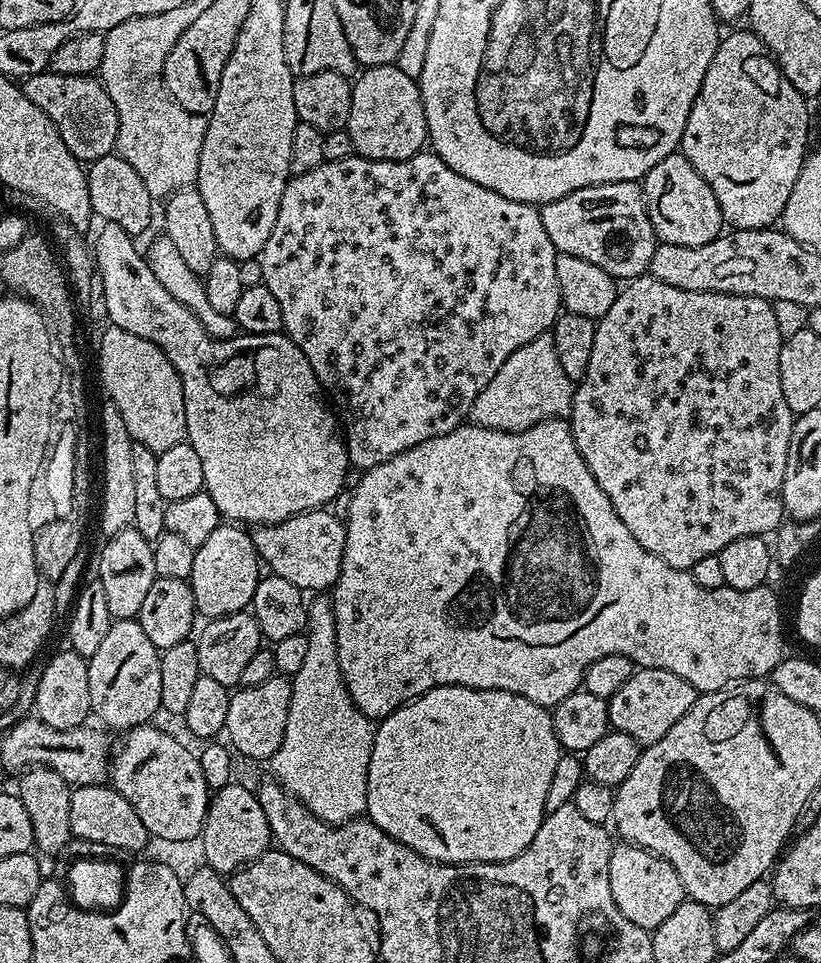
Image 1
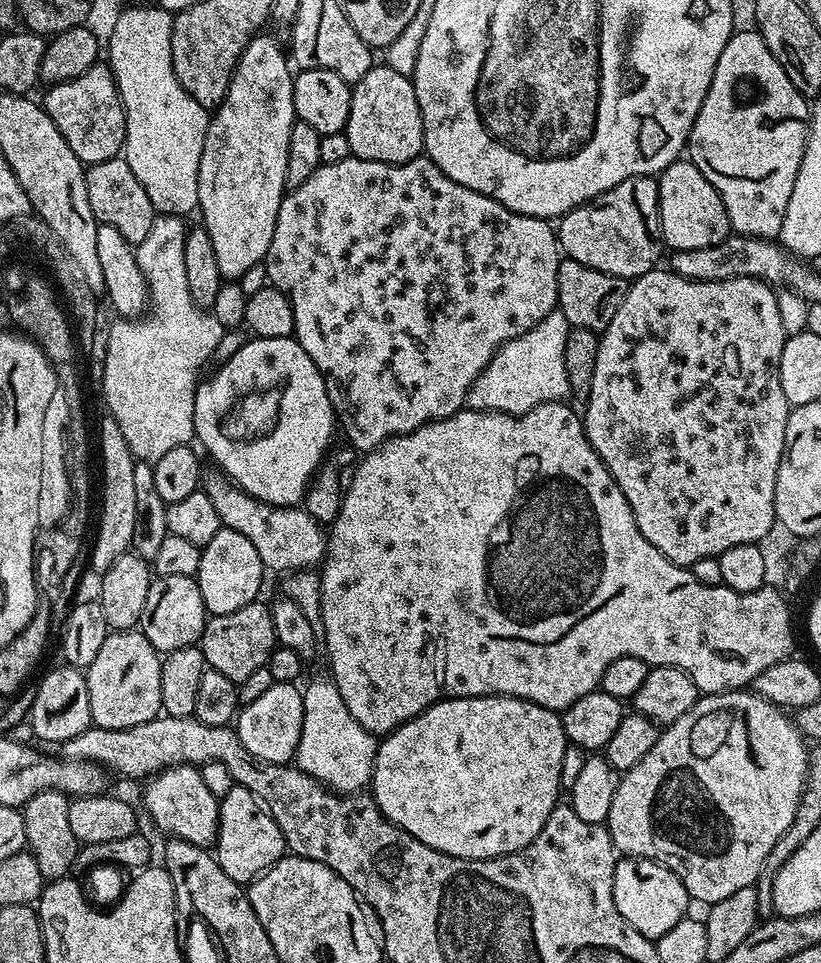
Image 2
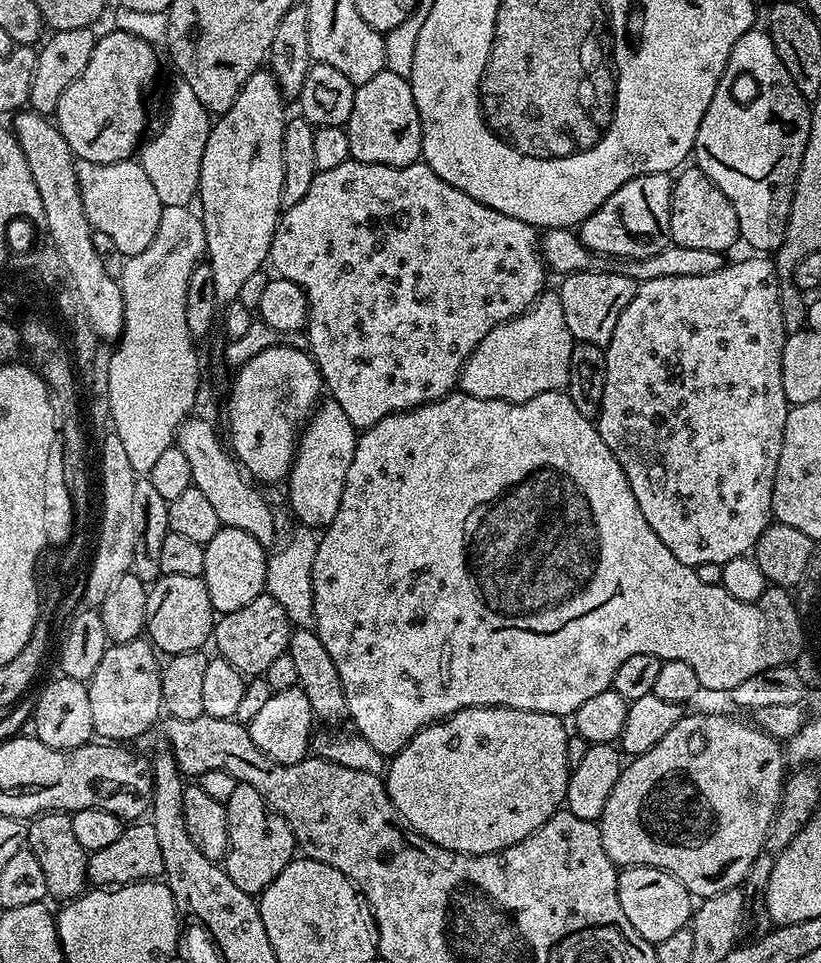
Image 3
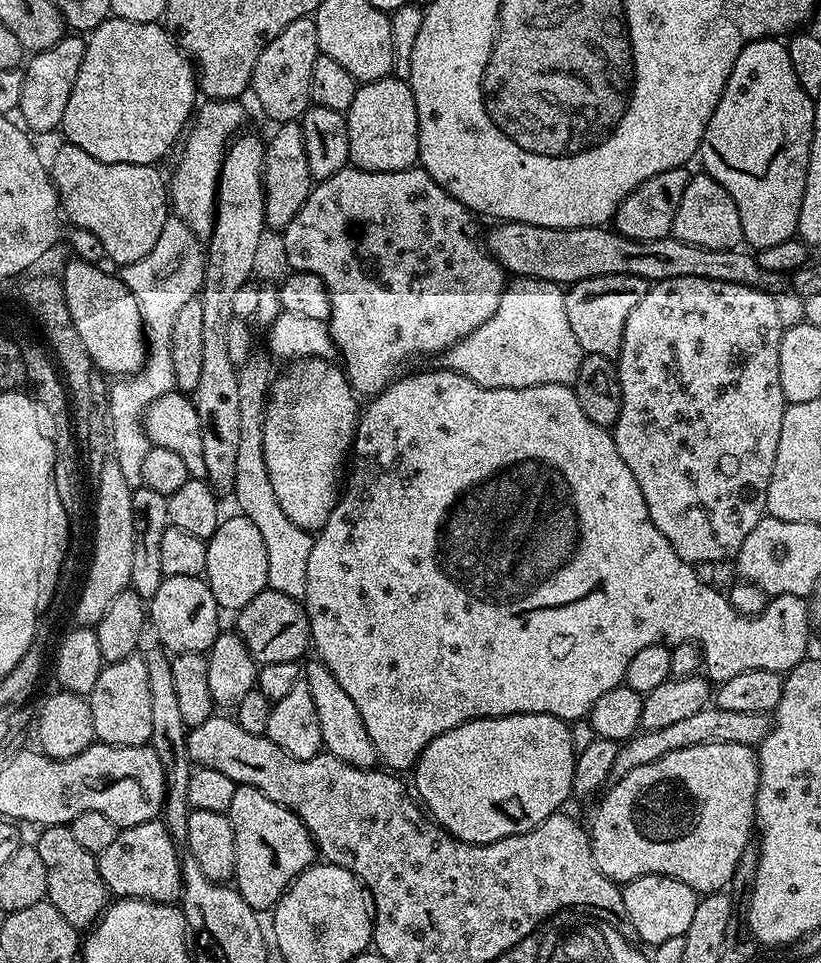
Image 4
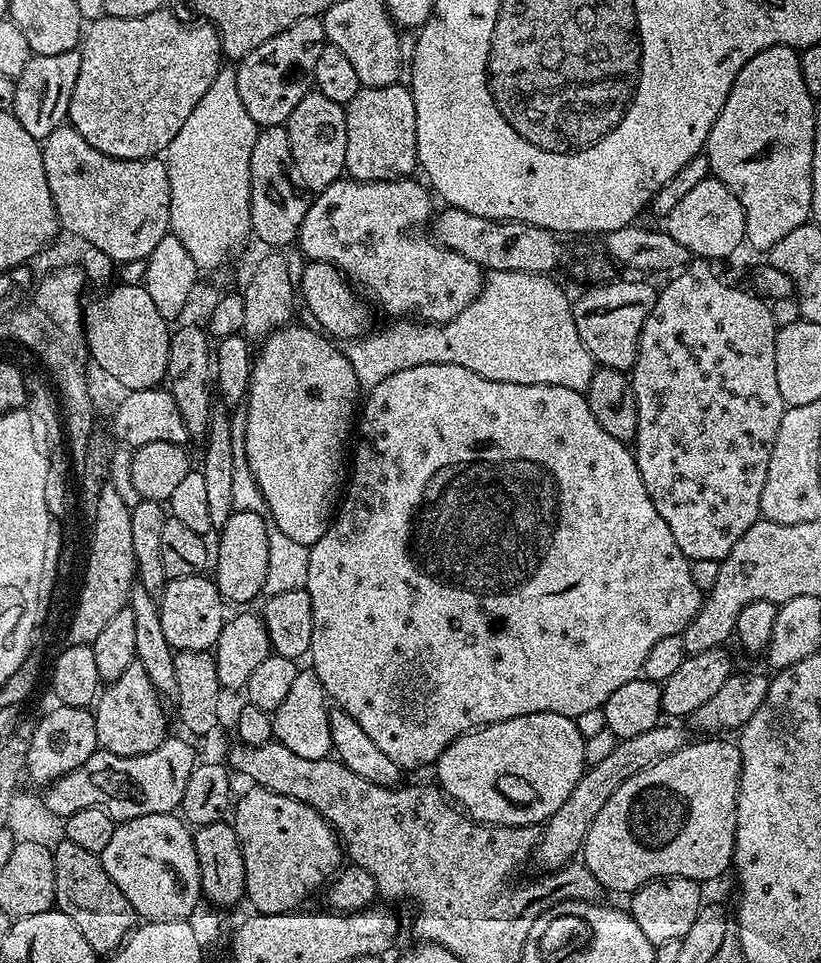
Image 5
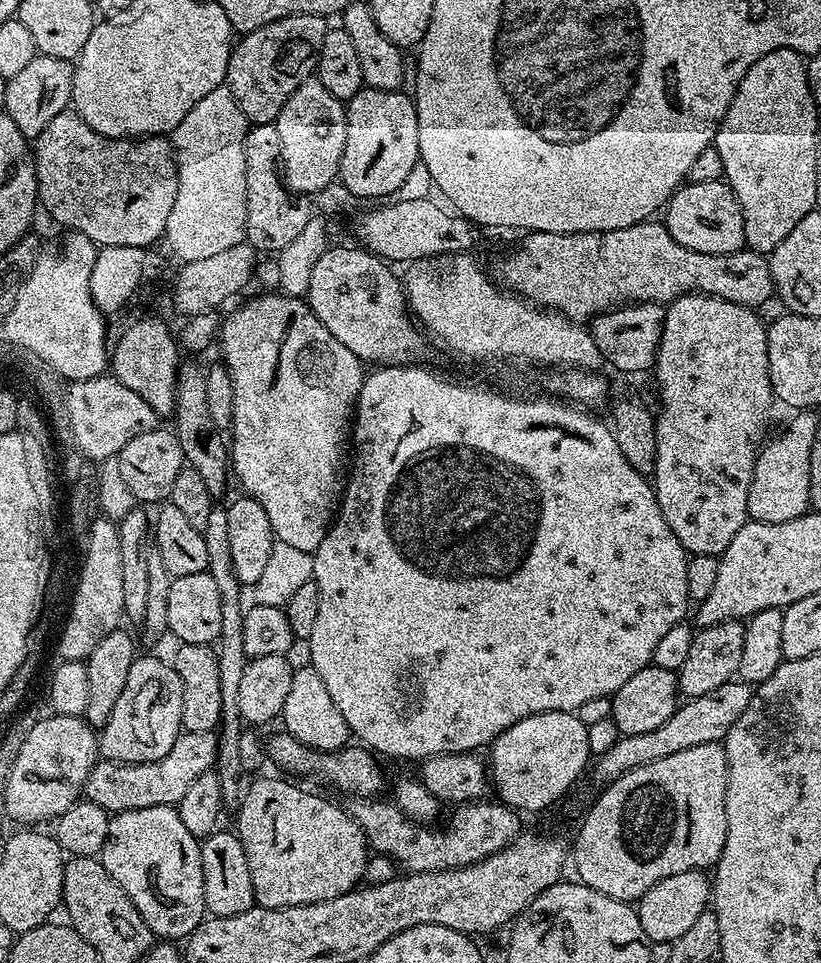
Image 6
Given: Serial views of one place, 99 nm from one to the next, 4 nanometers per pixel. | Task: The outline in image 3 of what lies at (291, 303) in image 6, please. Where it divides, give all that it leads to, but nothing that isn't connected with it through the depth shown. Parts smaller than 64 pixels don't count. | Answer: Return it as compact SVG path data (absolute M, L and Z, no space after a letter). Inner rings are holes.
M325 399L309 416L298 437L296 454L292 458L292 468L288 471L286 481L292 512L300 519L299 523L303 527L323 530L330 522L334 522L334 514L338 514L338 506L342 503L342 490L346 486L346 470L350 470L350 462L354 462L357 439L358 429L352 425L350 418L346 418L342 406L338 406L336 400Z

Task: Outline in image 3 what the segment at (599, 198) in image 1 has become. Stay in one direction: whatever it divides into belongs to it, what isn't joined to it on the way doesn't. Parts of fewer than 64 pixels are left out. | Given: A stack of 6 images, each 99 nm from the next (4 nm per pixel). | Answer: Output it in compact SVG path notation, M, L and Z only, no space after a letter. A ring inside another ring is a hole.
M651 172L630 178L590 218L578 225L578 235L582 243L597 253L609 252L615 258L641 260L658 254L667 248L670 234L670 202L672 201L673 177L666 172Z

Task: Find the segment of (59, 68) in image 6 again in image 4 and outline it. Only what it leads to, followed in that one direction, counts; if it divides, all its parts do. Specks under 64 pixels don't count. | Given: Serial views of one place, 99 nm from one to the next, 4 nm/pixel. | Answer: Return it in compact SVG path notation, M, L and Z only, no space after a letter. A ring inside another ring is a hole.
M65 34L58 42L54 42L54 46L33 52L27 57L22 68L24 81L18 109L19 119L25 129L36 133L57 131L60 128L62 114L66 114L66 102L70 102L70 90L74 90L78 70L82 66L85 43L83 35Z

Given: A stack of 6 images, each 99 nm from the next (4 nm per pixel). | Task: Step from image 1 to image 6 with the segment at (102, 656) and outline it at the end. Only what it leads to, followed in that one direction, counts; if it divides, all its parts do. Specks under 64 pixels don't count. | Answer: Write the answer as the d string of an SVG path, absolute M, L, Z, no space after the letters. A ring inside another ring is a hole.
M137 655L126 677L126 690L103 728L98 732L98 752L103 759L119 764L158 762L170 754L170 746L182 731L182 678L175 667L156 656Z

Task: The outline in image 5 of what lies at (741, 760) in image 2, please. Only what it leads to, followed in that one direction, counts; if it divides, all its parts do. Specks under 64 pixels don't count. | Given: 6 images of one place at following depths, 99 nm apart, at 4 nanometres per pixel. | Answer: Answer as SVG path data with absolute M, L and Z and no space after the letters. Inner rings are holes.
M700 738L697 744L696 741L690 742L682 750L670 754L670 758L662 758L662 762L654 762L654 766L626 778L626 782L622 782L622 786L618 786L618 790L614 790L614 794L610 794L610 802L606 802L606 806L602 806L602 810L598 810L598 818L594 818L582 849L584 867L590 874L594 874L596 881L605 890L609 893L631 894L642 885L649 884L651 880L661 880L664 876L681 876L697 882L705 882L704 880L718 879L727 868L729 871L733 867L736 855L736 803L740 797L740 750L735 743L727 744L724 740L727 739Z

